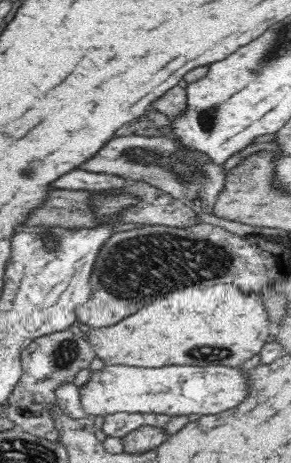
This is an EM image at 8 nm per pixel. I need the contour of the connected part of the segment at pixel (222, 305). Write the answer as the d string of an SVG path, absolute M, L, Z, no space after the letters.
M219 283L203 289L179 289L153 301L113 327L91 329L89 342L107 365L223 365L239 367L257 355L274 326L264 305L265 291L243 293L237 285Z

